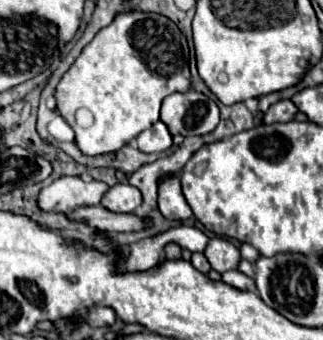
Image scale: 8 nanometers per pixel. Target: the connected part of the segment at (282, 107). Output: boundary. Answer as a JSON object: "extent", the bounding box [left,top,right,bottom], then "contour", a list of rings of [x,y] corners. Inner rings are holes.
{"extent":[263,100,297,124],"contour":[[[281,100],[277,104],[271,104],[269,110],[263,114],[265,124],[275,124],[275,122],[289,122],[297,114],[297,108],[291,100]]]}

